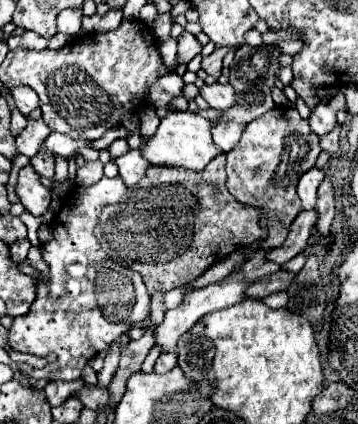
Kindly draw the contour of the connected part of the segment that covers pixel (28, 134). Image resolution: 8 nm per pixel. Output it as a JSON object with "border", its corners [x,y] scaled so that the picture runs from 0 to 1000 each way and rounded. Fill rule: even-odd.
{"border":[[[78,283],[78,297],[67,302],[67,311],[56,321],[45,321],[45,349],[56,363],[73,368],[101,368],[112,340],[123,335],[123,325],[140,316],[140,302],[117,288],[117,283]]]}

